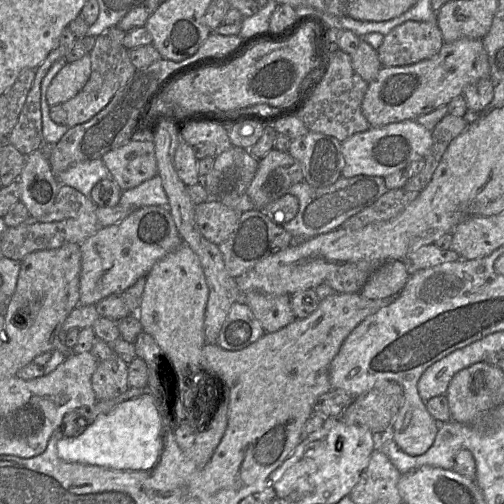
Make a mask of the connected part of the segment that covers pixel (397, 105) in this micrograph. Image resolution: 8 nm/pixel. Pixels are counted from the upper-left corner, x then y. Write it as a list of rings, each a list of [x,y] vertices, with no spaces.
[[[462,38],[444,43],[437,55],[418,63],[381,67],[368,83],[361,110],[371,127],[404,120],[415,120],[440,106],[447,105],[464,89],[483,78],[490,78],[490,66],[482,39]]]

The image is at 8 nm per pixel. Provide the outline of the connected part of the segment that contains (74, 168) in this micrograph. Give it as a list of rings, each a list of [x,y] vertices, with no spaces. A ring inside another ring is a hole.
[[[93,159],[70,166],[57,175],[57,180],[60,185],[73,187],[89,197],[93,186],[108,177],[109,171],[102,159]]]

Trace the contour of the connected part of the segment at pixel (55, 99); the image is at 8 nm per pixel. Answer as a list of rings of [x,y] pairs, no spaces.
[[[89,53],[67,63],[52,79],[47,89],[49,106],[63,104],[73,98],[86,84],[91,73]]]

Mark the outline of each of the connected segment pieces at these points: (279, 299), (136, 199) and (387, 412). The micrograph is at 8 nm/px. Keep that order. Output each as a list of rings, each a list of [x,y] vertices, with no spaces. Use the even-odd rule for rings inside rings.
[[[250,291],[243,294],[243,301],[250,307],[265,333],[278,331],[295,319],[288,294],[274,295]]]
[[[155,175],[134,188],[122,191],[118,205],[122,207],[168,207],[168,198],[161,178]]]
[[[382,381],[353,398],[339,418],[346,424],[380,433],[391,427],[402,403],[402,387],[395,381]]]

